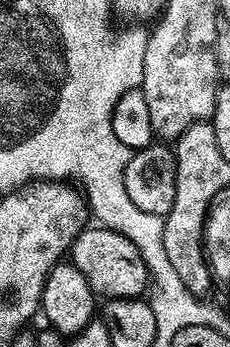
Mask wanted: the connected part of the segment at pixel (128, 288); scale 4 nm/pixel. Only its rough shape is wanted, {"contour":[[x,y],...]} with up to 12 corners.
{"contour":[[86,227],[72,243],[100,299],[139,298],[148,268],[113,229]]}

